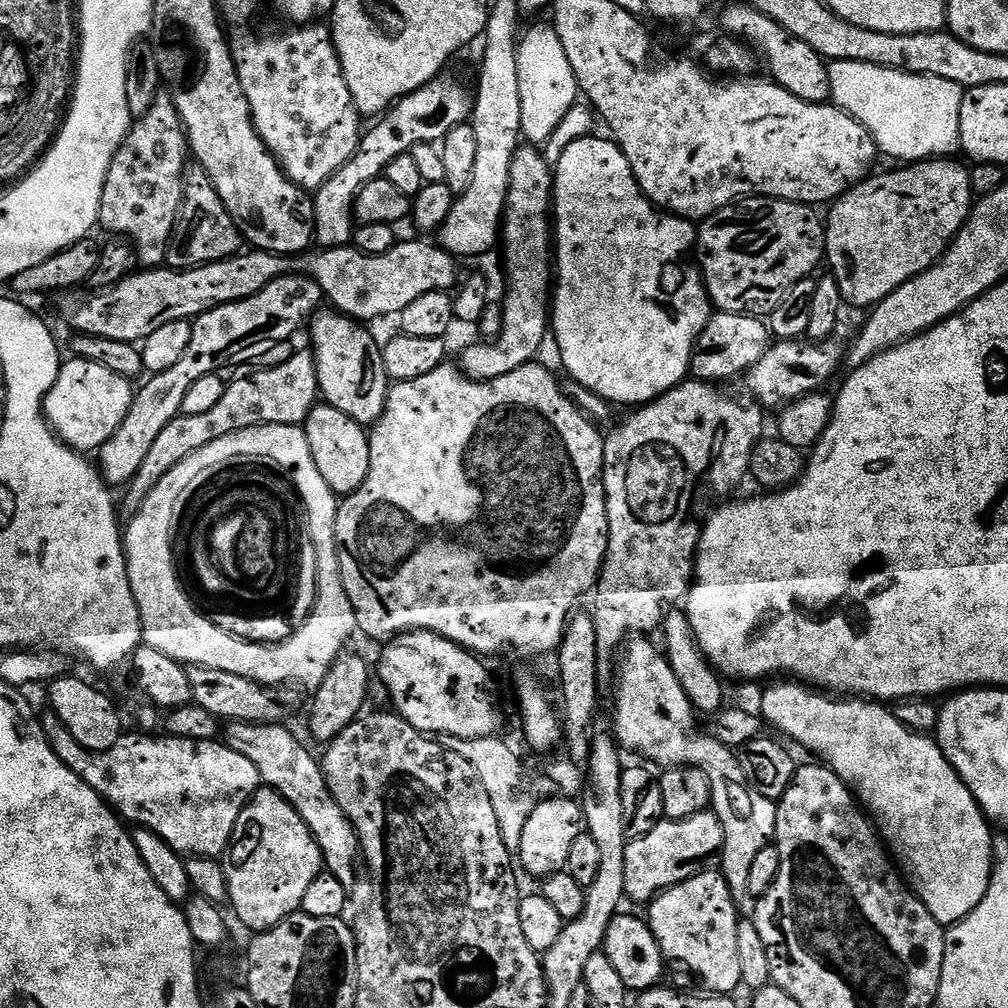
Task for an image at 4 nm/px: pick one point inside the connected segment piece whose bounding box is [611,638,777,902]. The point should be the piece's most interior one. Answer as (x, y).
(653, 717)

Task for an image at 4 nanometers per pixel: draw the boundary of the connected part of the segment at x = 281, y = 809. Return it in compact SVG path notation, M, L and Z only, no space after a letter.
M261 786L256 789L248 805L238 814L238 822L234 826L234 834L228 843L228 850L222 857L226 870L226 886L228 887L228 904L236 911L236 916L253 933L265 932L268 928L278 926L292 913L301 911L300 903L306 898L306 890L310 882L318 878L324 868L324 855L320 853L318 842L310 834L306 822L282 798L280 792L272 788Z

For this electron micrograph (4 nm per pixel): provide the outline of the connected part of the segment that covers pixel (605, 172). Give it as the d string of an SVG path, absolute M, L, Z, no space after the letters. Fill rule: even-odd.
M599 134L591 136L583 136L578 142L570 142L570 146L566 146L566 150L562 150L560 161L554 165L554 295L550 300L550 332L554 337L556 335L556 348L560 351L560 360L564 363L564 368L569 373L571 379L577 380L582 386L586 386L594 394L598 394L601 398L608 401L609 405L616 404L632 404L631 406L643 406L652 403L660 396L665 396L672 388L678 387L689 379L690 369L692 367L692 351L696 345L696 340L702 334L702 330L710 322L714 305L712 299L709 298L708 292L704 289L704 278L700 274L699 267L695 263L683 264L684 255L693 251L698 232L694 227L693 221L685 220L683 216L674 216L667 210L661 210L644 195L644 191L638 186L638 182L634 178L634 170L630 170L630 162L626 162L626 154L622 154L622 150L616 145L615 140L605 138L603 140Z

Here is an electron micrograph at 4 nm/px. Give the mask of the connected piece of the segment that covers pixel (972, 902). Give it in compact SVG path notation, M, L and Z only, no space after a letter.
M799 682L773 684L776 685L766 689L760 700L763 719L771 727L773 724L781 737L789 736L794 743L813 752L819 763L852 789L863 811L874 821L905 881L937 922L951 926L969 916L988 889L994 832L974 794L970 794L966 782L950 766L935 739L928 734L911 732L898 722L895 711L884 709L887 707L883 703L867 698L837 698Z

